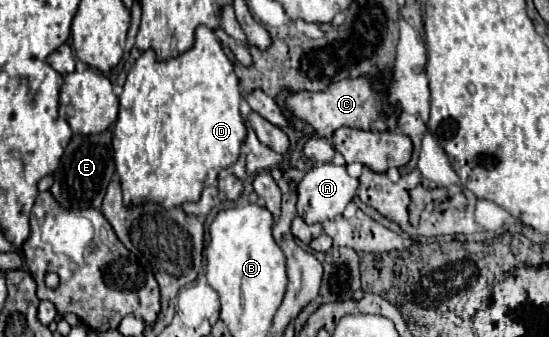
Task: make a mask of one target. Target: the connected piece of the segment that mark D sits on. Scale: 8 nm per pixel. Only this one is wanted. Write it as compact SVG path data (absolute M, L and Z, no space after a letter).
M200 24L194 32L194 46L176 58L158 60L152 50L142 52L130 68L124 92L120 94L120 114L112 140L124 202L140 204L152 200L164 208L174 208L184 202L200 200L202 188L214 184L218 172L232 166L240 156L240 146L246 138L240 102L242 94L234 64L228 60L216 34L208 26Z

